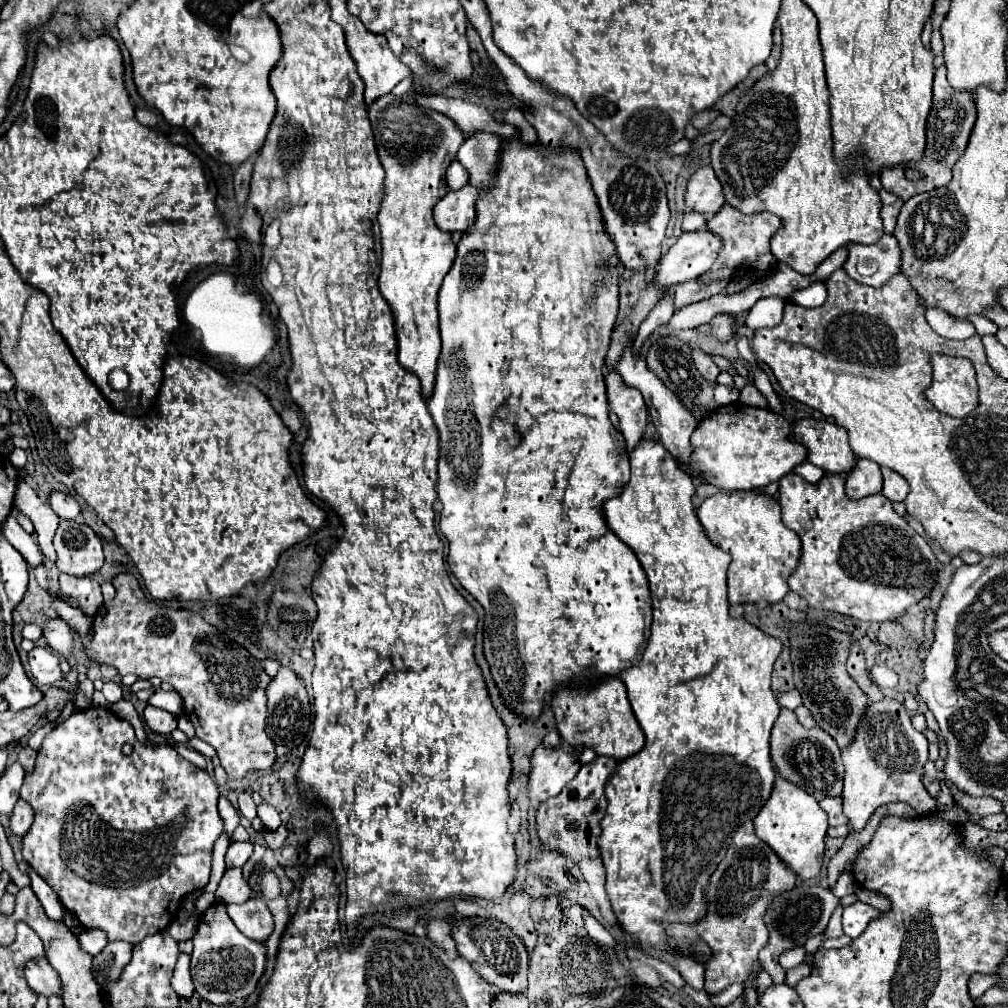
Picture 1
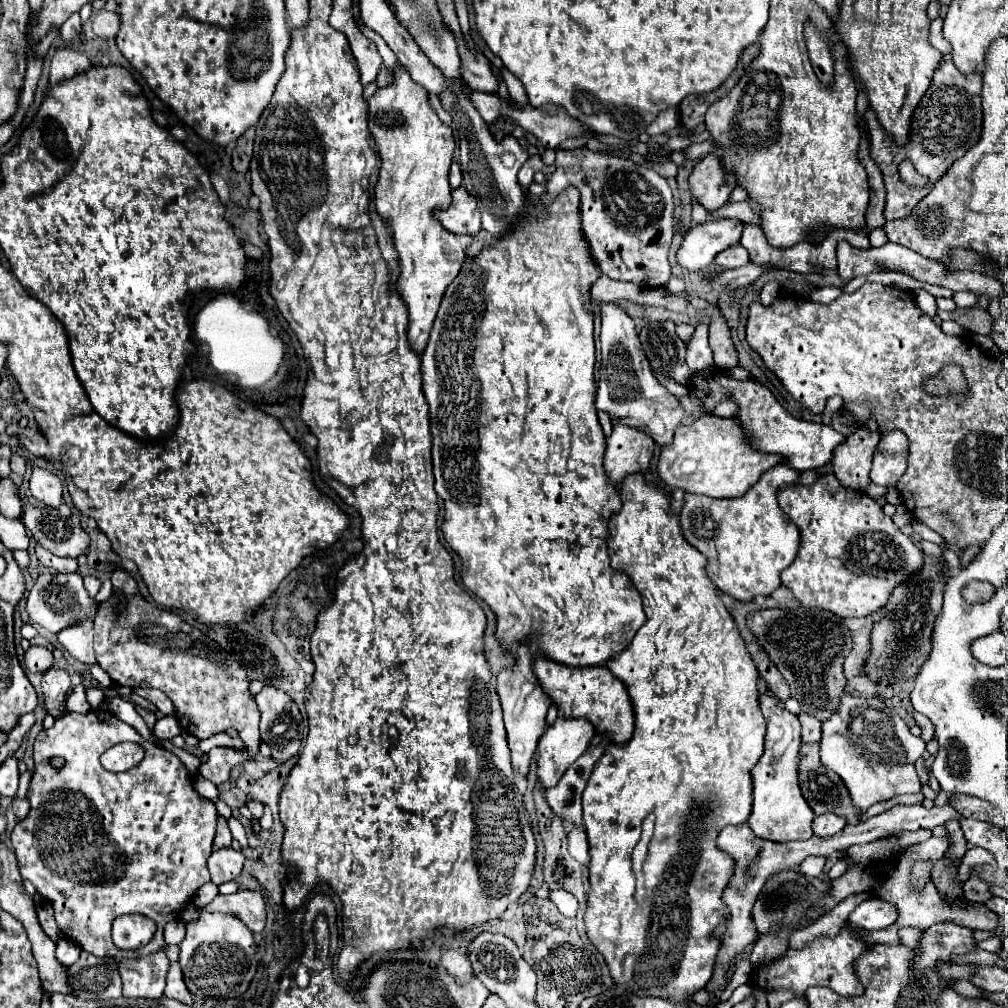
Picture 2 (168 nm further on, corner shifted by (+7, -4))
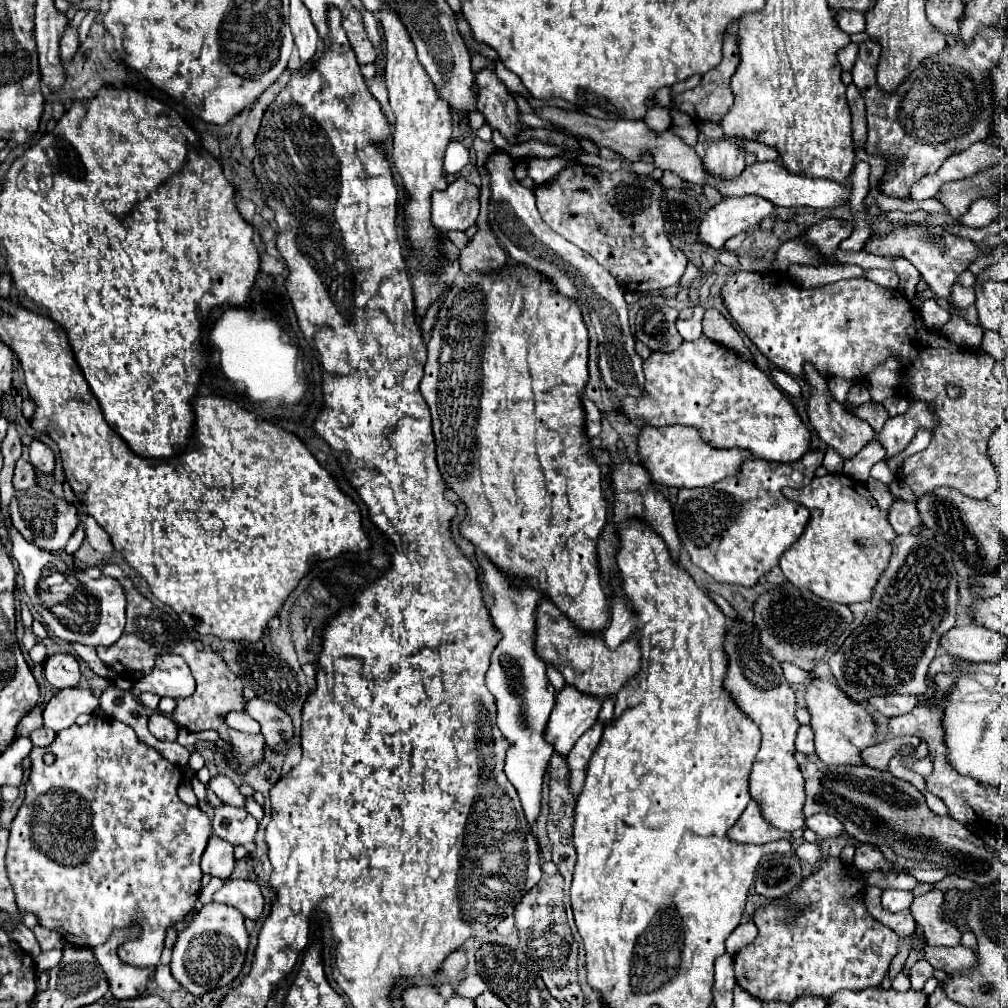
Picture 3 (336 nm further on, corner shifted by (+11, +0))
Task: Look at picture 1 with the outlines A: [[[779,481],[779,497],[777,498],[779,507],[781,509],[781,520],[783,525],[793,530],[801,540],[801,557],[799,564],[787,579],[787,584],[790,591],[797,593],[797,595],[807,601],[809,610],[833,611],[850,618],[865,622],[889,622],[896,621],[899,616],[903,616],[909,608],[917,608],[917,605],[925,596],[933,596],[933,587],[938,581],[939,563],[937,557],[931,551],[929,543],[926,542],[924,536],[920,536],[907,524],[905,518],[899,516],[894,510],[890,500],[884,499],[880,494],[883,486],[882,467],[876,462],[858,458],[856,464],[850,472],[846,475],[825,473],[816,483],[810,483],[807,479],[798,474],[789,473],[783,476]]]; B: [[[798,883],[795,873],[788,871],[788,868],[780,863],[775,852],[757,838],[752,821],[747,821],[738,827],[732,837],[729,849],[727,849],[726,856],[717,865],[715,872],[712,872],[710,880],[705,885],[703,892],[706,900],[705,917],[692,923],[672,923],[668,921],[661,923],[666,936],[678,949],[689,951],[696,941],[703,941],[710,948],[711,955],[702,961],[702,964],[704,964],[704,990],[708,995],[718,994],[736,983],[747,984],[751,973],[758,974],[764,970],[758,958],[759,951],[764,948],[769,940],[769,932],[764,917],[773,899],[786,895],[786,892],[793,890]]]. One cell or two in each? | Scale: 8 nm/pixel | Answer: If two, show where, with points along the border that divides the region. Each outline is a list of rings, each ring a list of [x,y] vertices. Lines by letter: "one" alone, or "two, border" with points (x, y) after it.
A: two, border (846, 475), (844, 491), (849, 499), (855, 500), (872, 493), (879, 494)
B: one

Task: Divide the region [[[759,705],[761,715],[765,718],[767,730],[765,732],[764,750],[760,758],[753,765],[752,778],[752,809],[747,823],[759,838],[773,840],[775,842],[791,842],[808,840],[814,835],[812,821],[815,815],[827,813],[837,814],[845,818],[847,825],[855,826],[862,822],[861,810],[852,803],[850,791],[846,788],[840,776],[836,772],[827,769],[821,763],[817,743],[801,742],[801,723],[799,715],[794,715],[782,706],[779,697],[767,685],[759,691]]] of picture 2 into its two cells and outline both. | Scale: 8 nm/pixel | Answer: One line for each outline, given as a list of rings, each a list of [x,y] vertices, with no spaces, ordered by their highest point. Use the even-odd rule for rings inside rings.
[[[768,685],[759,691],[759,705],[767,730],[763,753],[751,771],[753,801],[747,823],[756,836],[766,840],[775,842],[808,840],[814,835],[812,821],[815,814],[804,798],[799,782],[799,752],[803,743],[799,715],[785,710],[779,697]]]
[[[802,743],[800,747],[799,782],[803,796],[815,815],[837,814],[837,816],[845,818],[847,825],[851,826],[862,822],[862,815],[865,813],[865,810],[861,810],[852,803],[850,791],[848,791],[840,776],[836,775],[836,772],[824,767],[821,763],[817,743]]]

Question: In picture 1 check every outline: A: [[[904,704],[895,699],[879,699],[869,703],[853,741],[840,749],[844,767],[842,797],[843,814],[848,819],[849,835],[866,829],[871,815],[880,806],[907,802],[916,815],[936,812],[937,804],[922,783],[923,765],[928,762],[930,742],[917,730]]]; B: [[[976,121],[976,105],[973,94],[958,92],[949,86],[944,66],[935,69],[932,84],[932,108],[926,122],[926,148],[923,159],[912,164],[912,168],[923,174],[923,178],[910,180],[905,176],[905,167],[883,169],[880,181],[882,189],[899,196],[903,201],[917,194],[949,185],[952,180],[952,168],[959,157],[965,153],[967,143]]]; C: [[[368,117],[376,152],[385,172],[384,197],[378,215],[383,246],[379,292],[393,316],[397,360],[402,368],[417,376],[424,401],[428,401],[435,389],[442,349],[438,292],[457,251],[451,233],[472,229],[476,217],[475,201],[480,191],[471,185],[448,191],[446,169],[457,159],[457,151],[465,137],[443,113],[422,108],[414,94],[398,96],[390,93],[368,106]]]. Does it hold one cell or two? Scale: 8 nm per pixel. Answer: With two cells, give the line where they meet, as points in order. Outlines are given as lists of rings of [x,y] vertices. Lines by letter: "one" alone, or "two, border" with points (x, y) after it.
A: one
B: one
C: two, border (448, 191), (433, 207), (432, 218), (439, 228), (450, 233)

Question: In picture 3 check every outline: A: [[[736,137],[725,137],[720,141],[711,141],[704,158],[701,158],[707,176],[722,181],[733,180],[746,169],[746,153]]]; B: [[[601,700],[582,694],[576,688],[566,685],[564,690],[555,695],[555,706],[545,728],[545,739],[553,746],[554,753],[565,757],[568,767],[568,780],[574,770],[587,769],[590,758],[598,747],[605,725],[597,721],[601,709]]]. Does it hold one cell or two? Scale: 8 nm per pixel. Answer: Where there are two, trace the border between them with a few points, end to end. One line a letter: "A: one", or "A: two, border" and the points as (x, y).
A: one
B: two, border (597, 721), (573, 744), (567, 757)

